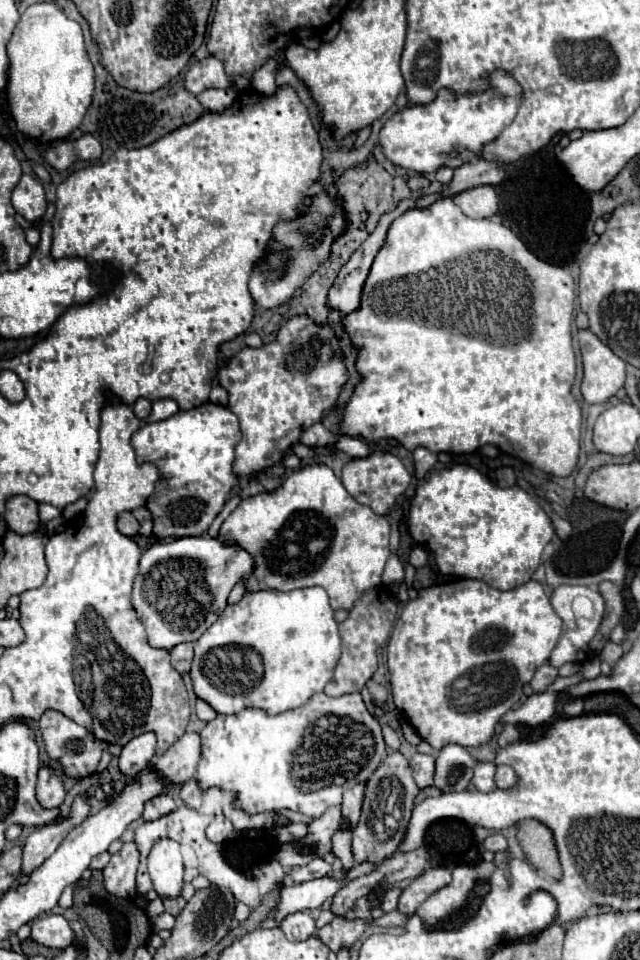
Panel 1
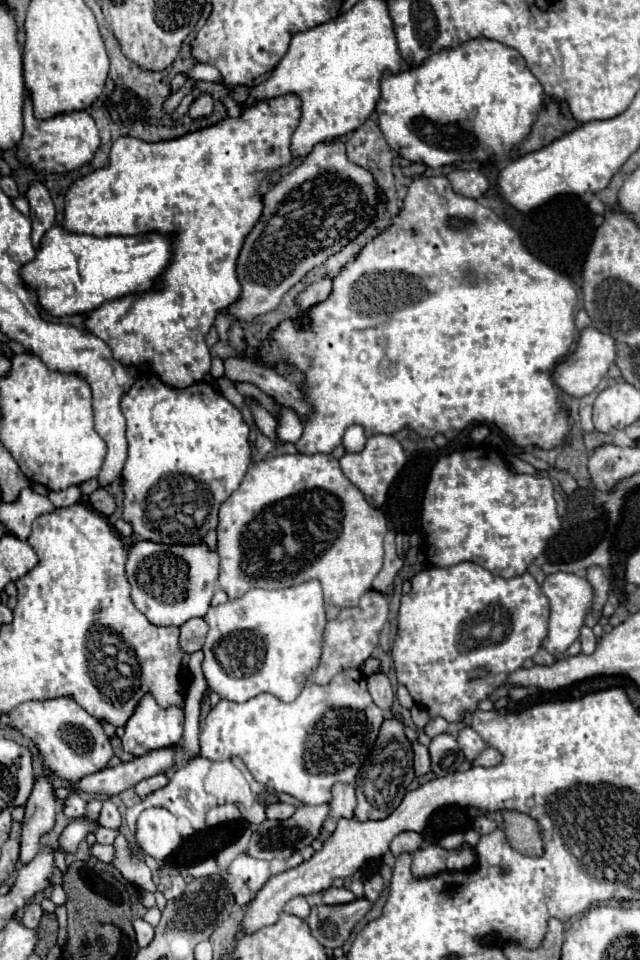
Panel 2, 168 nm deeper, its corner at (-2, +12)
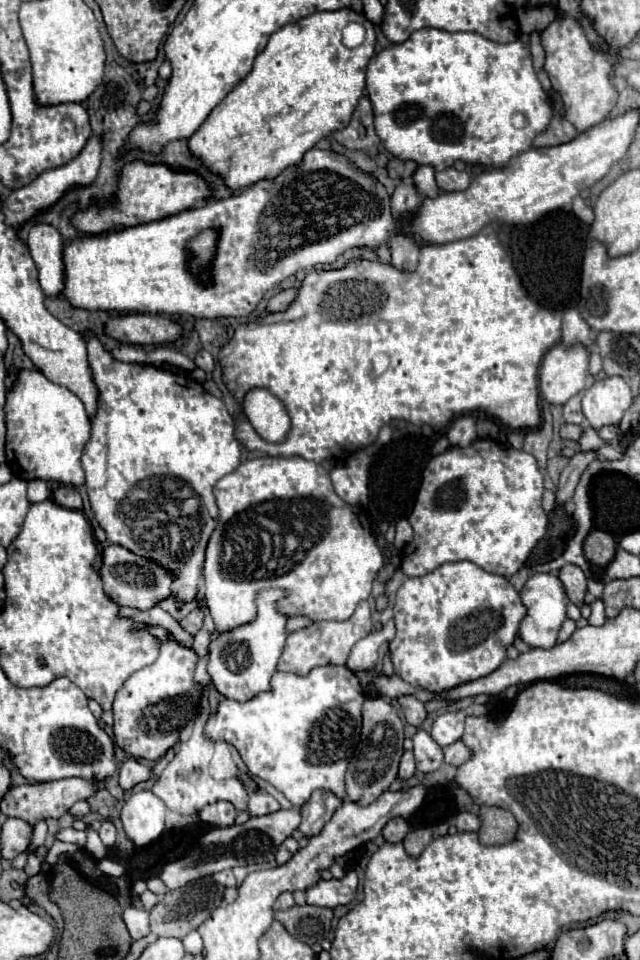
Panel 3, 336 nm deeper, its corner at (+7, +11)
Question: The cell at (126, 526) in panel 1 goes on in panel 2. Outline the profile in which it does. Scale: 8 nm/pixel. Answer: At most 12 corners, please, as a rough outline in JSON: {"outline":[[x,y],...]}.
{"outline":[[106,490],[90,494],[90,504],[104,516],[114,514],[116,498]]}

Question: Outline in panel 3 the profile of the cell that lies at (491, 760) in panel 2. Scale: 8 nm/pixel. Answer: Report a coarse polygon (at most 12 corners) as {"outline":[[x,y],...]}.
{"outline":[[463,741],[443,747],[445,763],[461,765],[471,757]]}

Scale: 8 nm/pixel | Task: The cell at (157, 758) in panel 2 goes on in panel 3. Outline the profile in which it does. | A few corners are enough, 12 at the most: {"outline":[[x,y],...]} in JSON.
{"outline":[[77,777],[9,787],[1,813],[59,819],[99,783]]}

